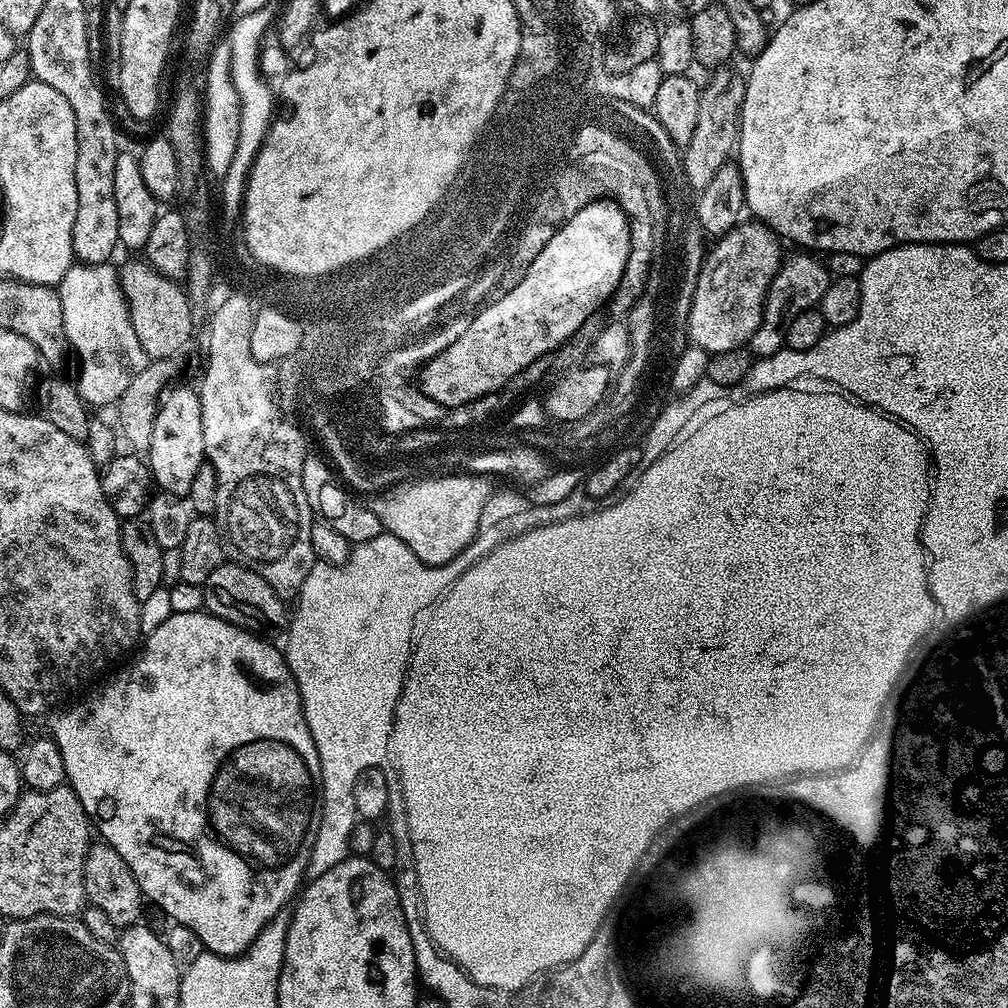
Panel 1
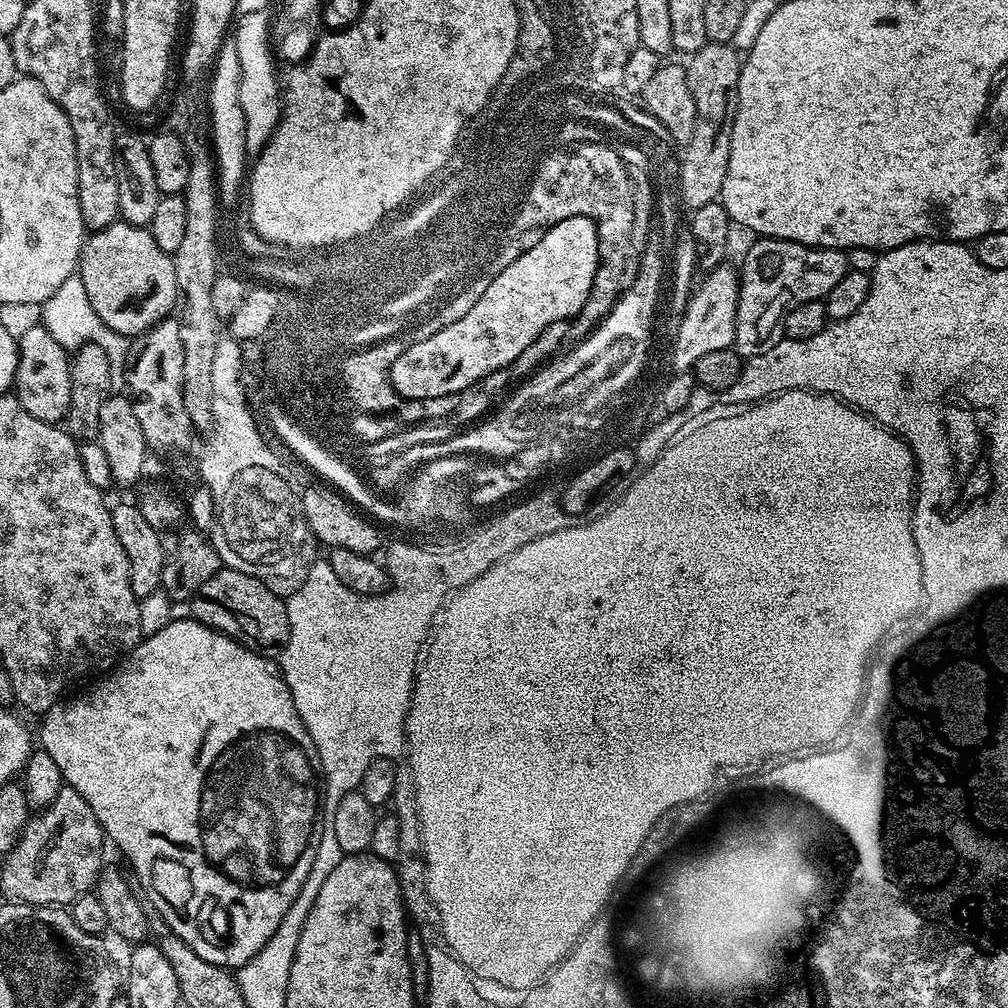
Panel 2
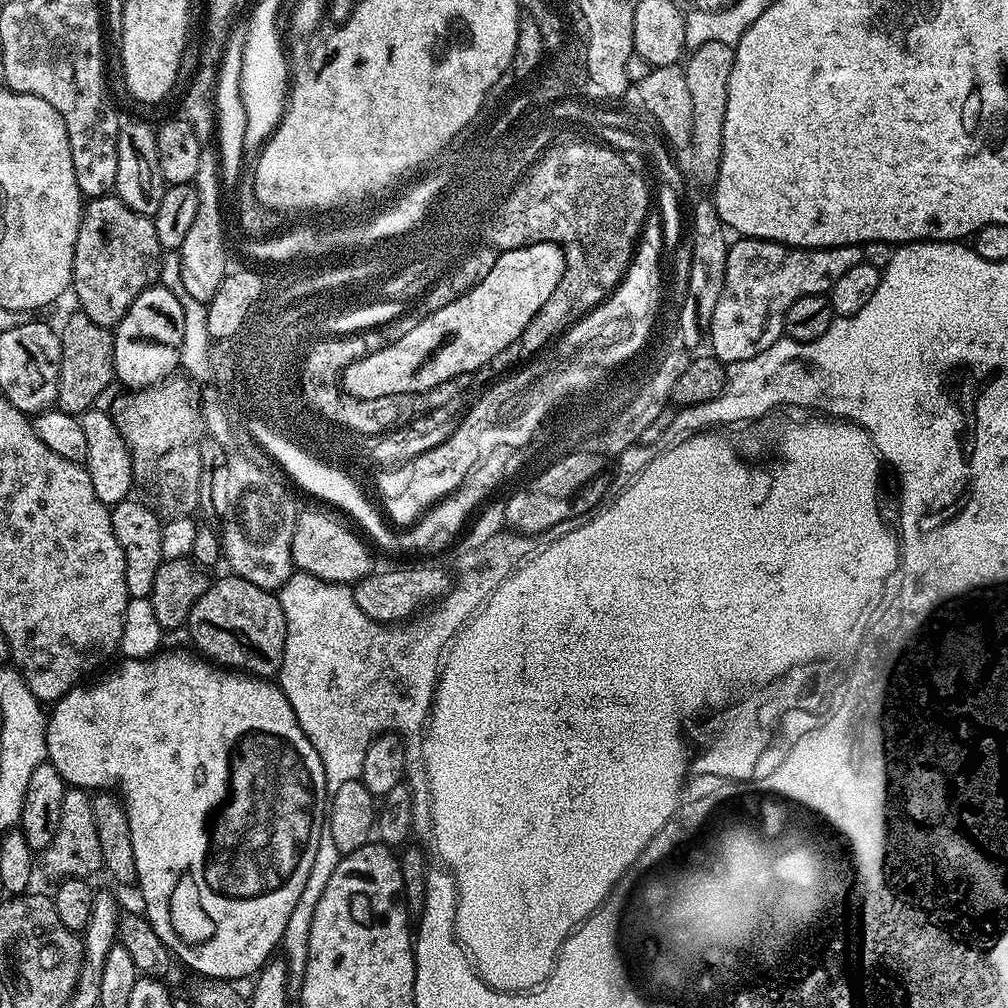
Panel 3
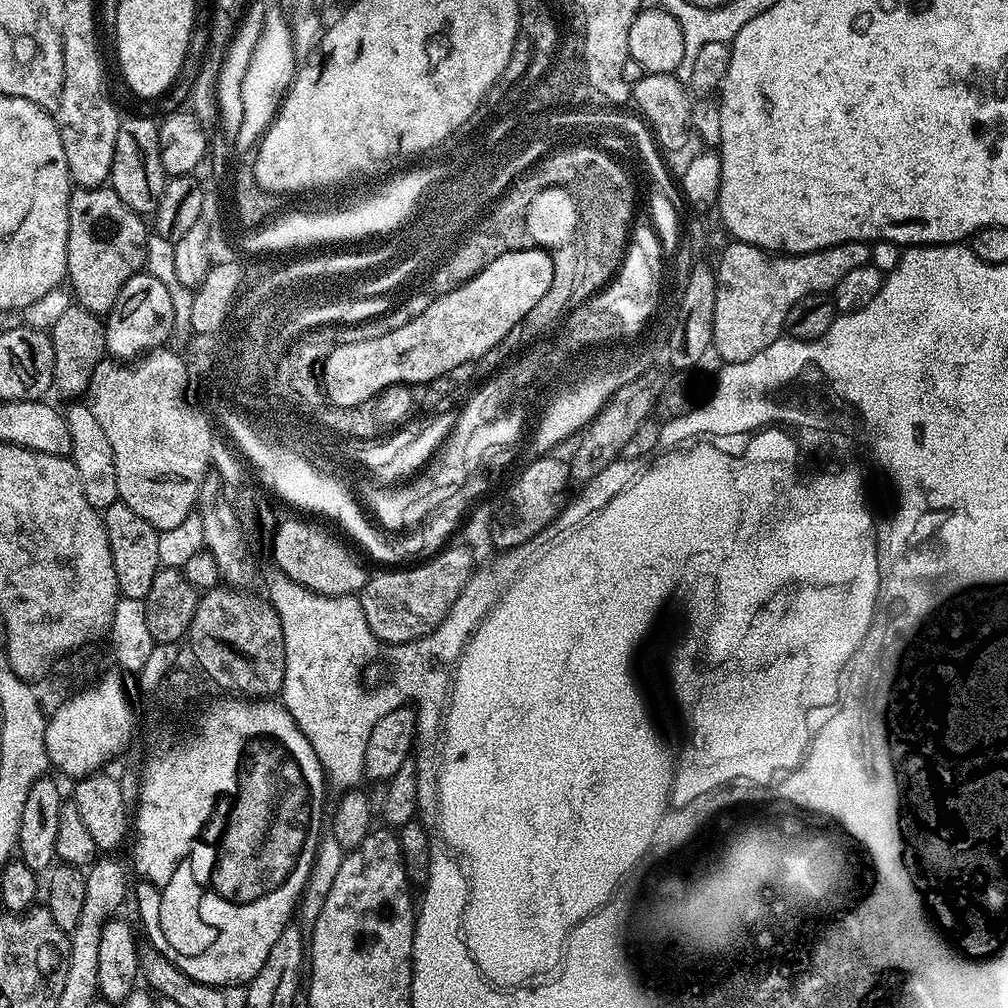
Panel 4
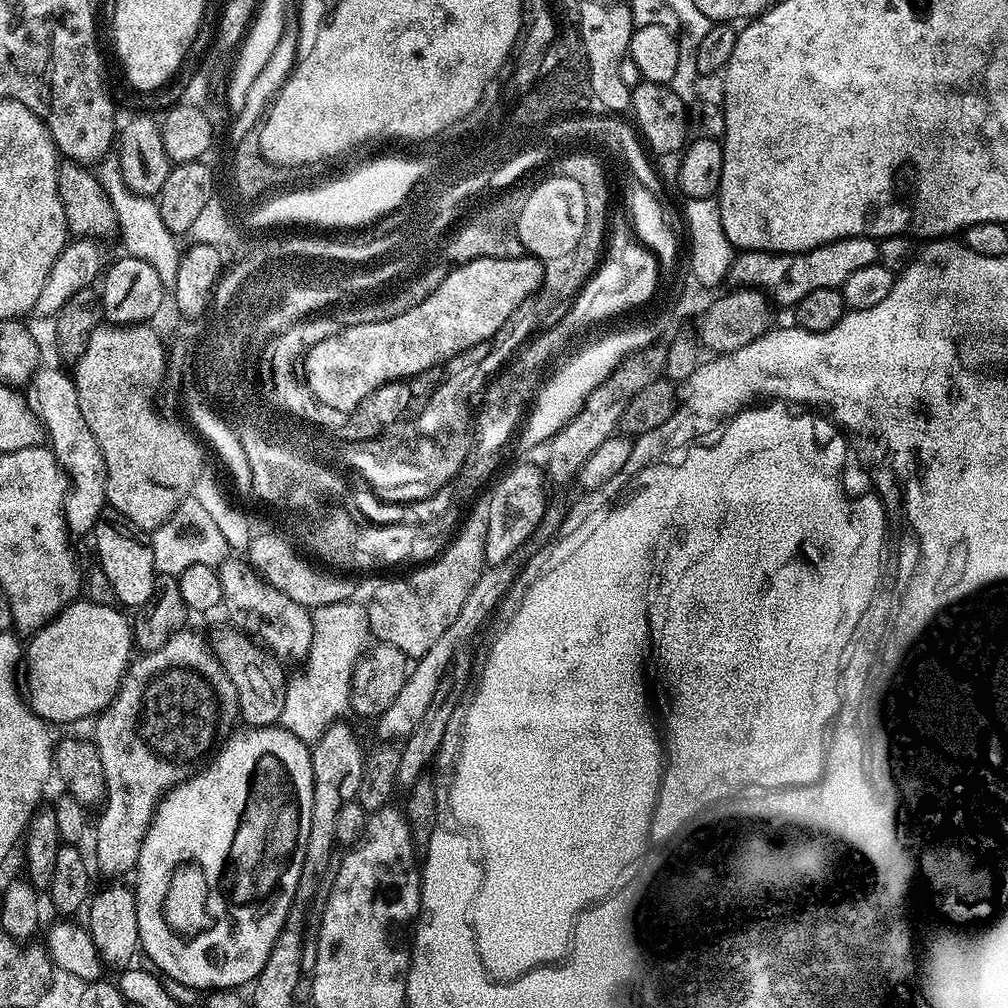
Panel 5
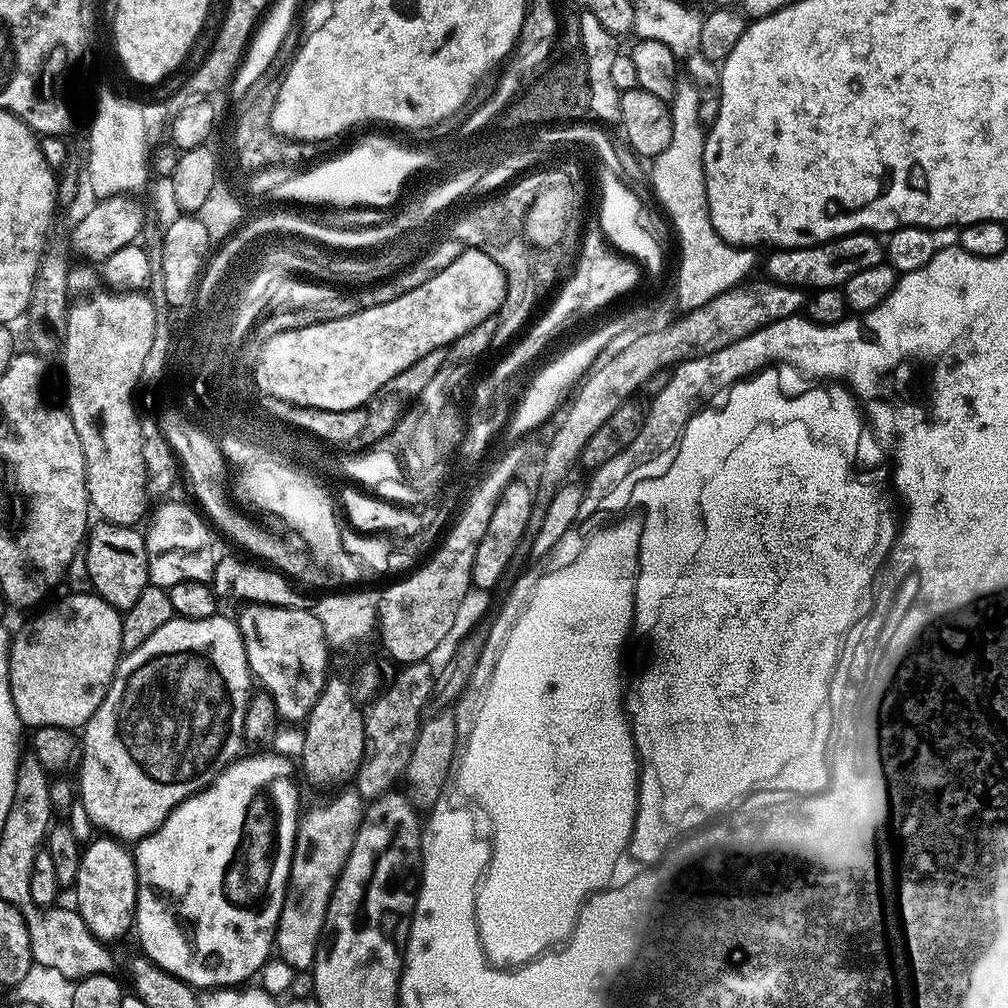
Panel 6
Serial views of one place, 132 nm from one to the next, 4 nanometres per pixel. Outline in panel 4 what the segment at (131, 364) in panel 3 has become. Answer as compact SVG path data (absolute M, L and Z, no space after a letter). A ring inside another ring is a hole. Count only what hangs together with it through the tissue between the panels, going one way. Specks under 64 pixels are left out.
M146 270L136 273L124 284L117 300L107 312L104 325L105 349L121 361L128 362L137 354L161 347L167 341L164 339L174 332L174 314L166 286Z

